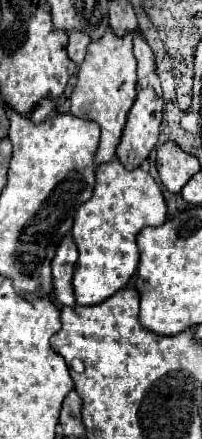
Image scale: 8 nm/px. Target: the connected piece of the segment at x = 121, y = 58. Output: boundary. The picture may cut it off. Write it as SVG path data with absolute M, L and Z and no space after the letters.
M112 29L102 39L92 41L86 51L84 63L78 67L76 85L70 95L70 113L80 119L90 119L100 125L100 145L96 151L96 165L114 157L122 137L126 115L136 99L136 57L132 53L132 37L116 37Z

